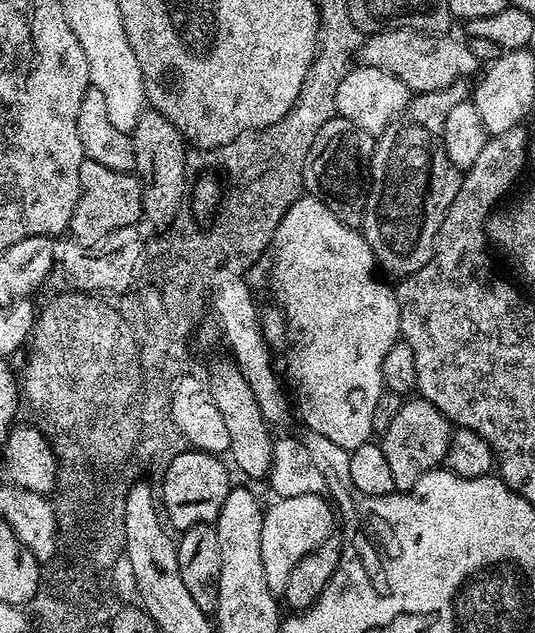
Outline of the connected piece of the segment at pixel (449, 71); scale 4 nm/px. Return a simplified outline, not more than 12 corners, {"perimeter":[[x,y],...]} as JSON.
{"perimeter":[[385,29],[359,61],[414,94],[479,69],[453,35]]}

